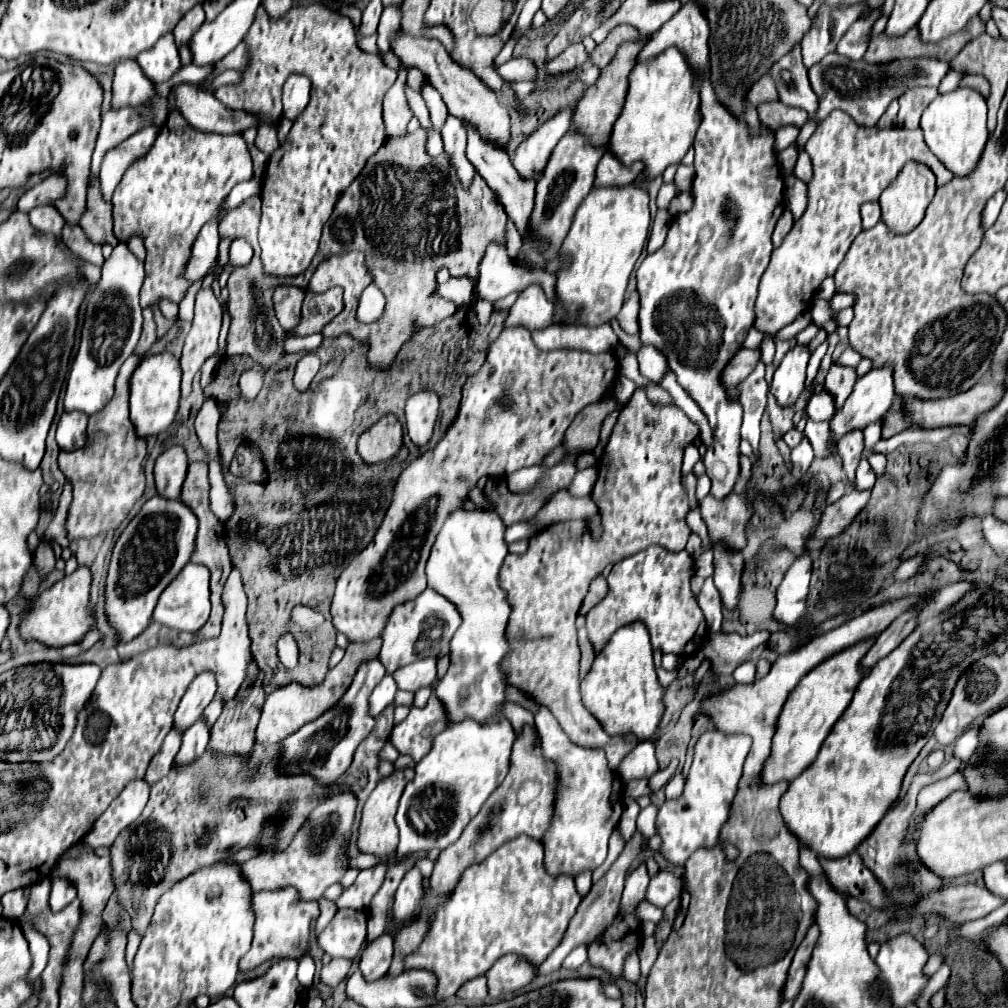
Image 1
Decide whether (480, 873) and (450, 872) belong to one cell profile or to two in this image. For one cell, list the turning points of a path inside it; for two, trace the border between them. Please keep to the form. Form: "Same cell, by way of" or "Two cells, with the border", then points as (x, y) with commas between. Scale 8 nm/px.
Two cells, with the border (452, 892), (453, 887), (459, 882), (462, 872), (468, 866), (471, 866), (473, 863), (480, 863), (489, 856)

